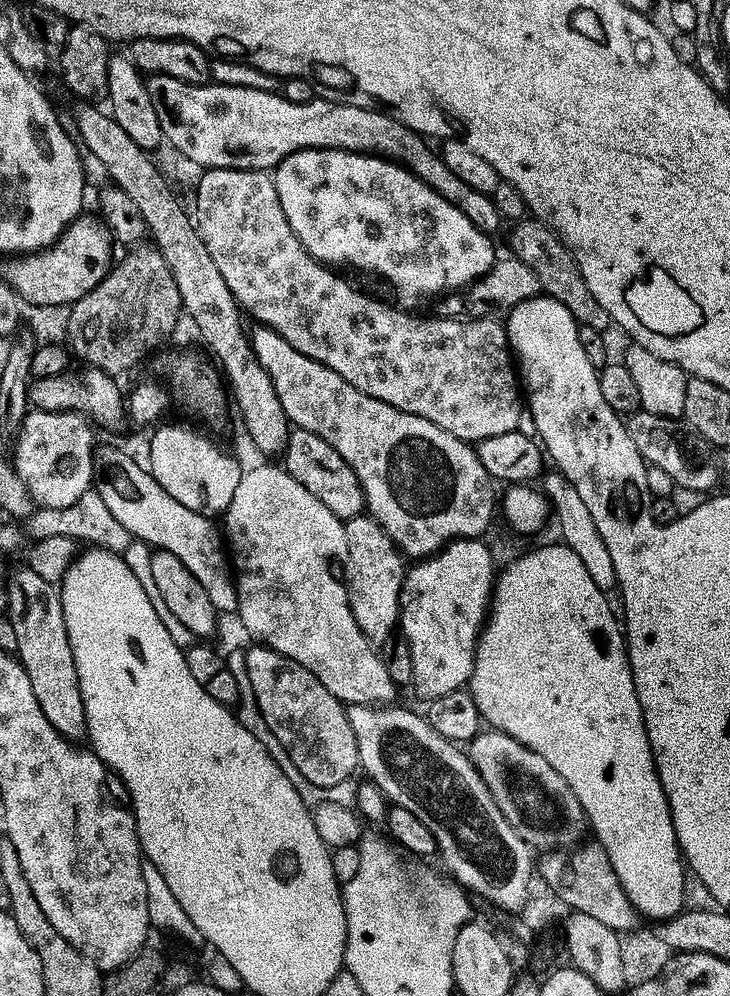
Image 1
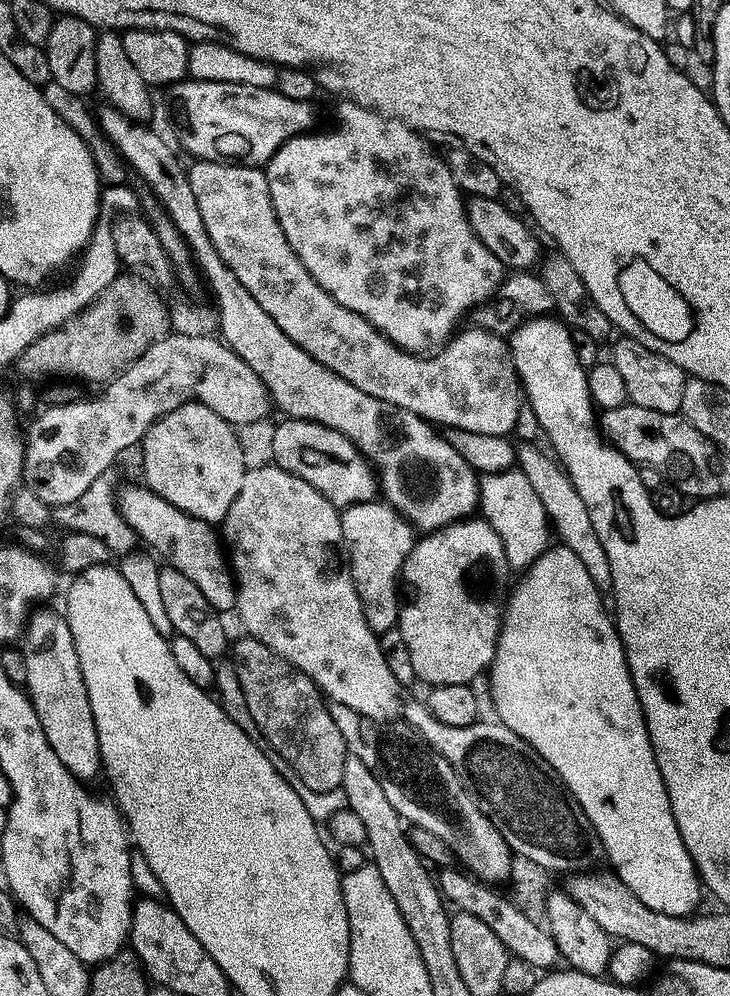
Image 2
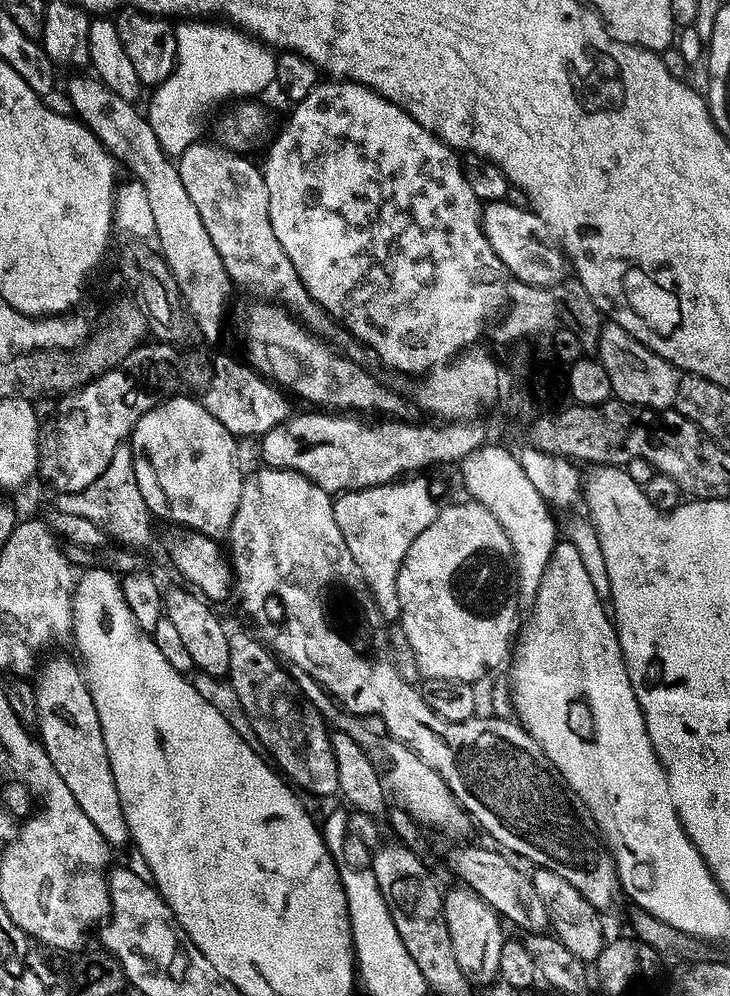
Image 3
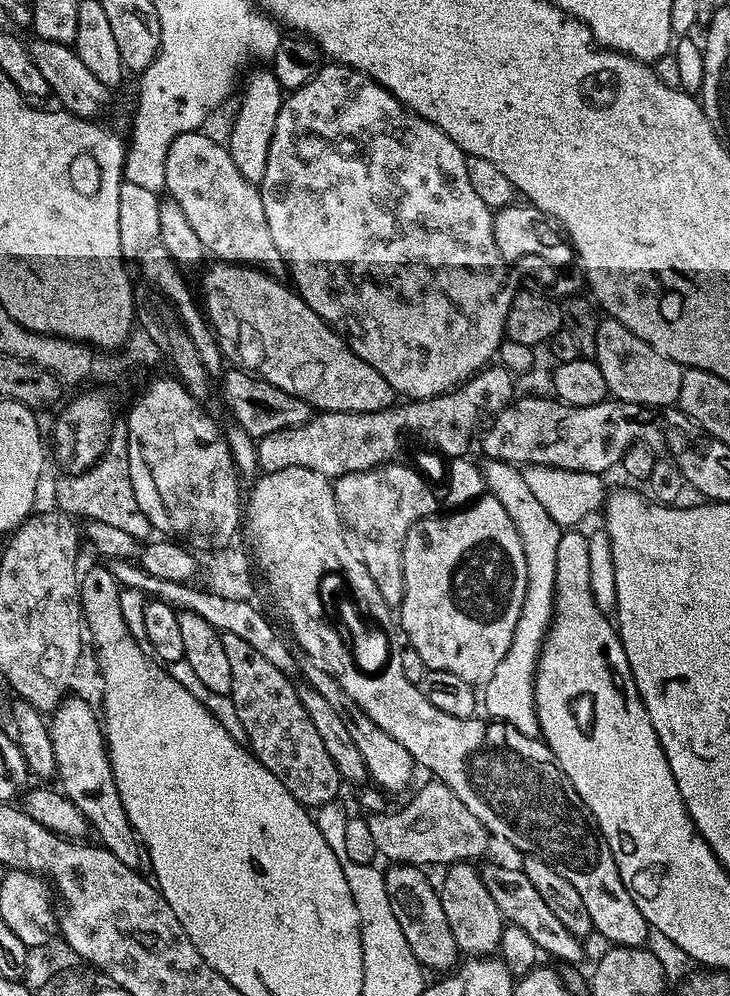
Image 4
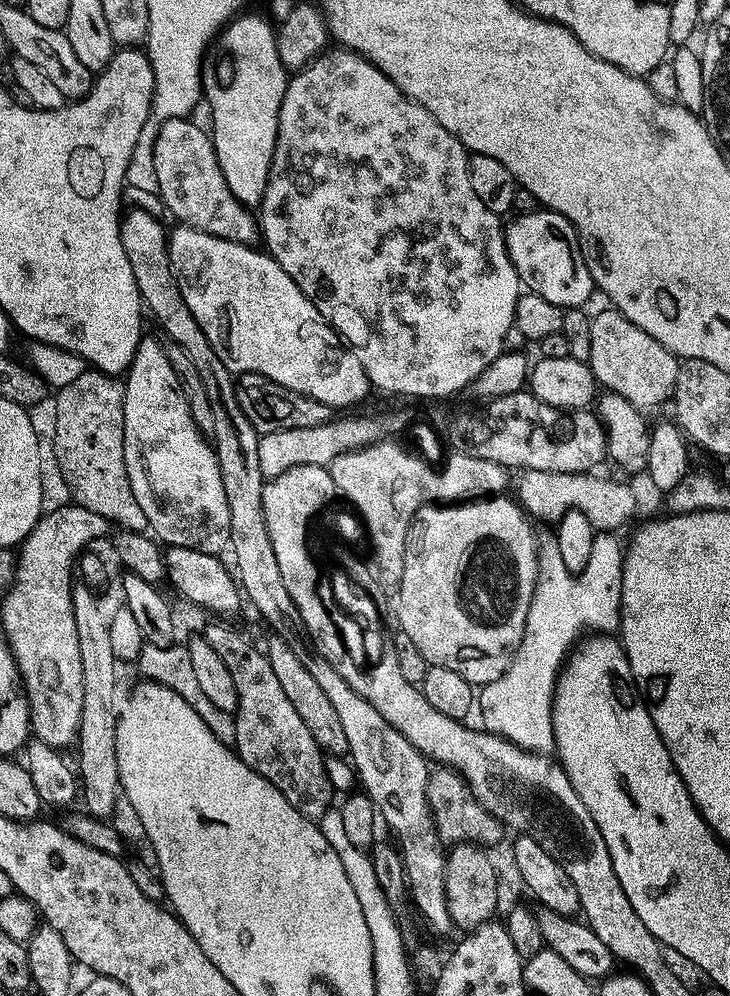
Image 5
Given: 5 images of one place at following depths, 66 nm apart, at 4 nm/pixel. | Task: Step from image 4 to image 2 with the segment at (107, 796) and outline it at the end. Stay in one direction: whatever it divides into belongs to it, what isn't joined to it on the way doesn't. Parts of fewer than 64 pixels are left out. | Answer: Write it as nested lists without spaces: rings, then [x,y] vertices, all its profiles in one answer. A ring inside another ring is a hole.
[[[44,612],[41,614],[41,616],[36,614],[29,619],[24,629],[24,639],[22,641],[22,659],[24,661],[24,674],[22,677],[23,683],[26,685],[28,696],[31,698],[34,710],[42,722],[42,730],[50,742],[50,746],[54,750],[54,754],[58,754],[58,758],[62,758],[62,764],[66,766],[66,770],[70,770],[70,774],[74,774],[77,780],[81,782],[89,782],[88,780],[94,779],[96,775],[101,775],[102,761],[100,759],[100,743],[98,742],[98,726],[94,722],[94,710],[90,706],[90,694],[86,690],[86,678],[82,674],[82,662],[78,658],[78,646],[74,646],[74,634],[70,630],[67,619],[65,619],[61,613],[59,616],[59,614],[56,612]]]

